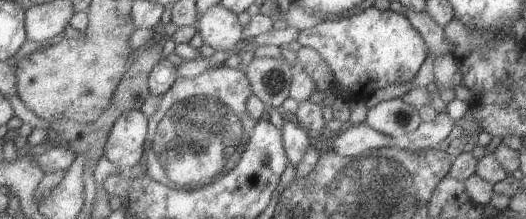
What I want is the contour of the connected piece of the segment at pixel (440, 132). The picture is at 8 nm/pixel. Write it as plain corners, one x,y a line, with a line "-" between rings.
447,111
437,113
433,121
422,122
417,130
411,132
411,150
432,150
436,149
438,144
451,133
452,129
457,127
455,120
447,115

